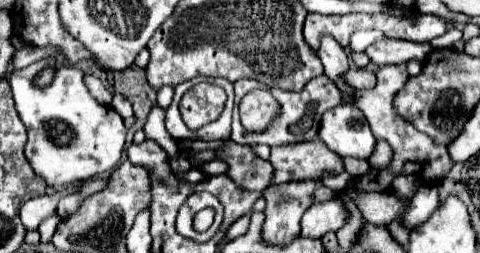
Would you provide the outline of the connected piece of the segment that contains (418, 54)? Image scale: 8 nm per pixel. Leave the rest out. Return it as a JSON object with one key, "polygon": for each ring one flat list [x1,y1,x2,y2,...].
{"polygon":[[380,39,372,43,366,49,366,55,372,59,376,65,398,65,398,63,408,63,410,59,424,61,434,47,430,43,412,43,412,41,402,41,402,39]]}

